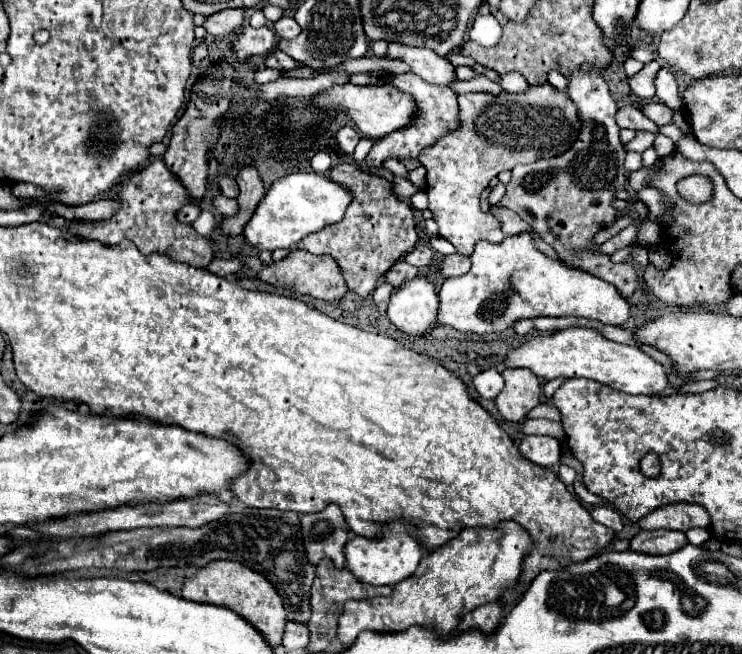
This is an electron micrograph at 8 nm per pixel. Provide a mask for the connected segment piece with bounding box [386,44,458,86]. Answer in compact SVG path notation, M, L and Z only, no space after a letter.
M390 44L388 46L388 58L392 60L402 60L410 66L410 70L420 76L422 80L426 80L428 84L436 84L436 86L450 86L454 82L458 82L456 78L456 68L440 56L434 56L434 52L430 52L428 48L410 48L410 46L402 46L402 44Z

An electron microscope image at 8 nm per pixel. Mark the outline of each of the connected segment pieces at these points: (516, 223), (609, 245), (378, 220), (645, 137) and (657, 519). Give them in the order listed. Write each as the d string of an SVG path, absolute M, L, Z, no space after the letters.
M490 206L490 214L500 222L502 226L502 232L508 236L508 234L518 234L518 232L532 232L530 226L526 226L522 222L522 218L518 218L514 212L510 212L508 208L502 208L502 206Z
M630 224L622 232L618 232L614 238L610 238L608 242L604 242L600 246L600 250L606 252L606 254L614 254L616 250L620 250L624 246L632 246L632 244L638 242L638 232L640 232L640 226L638 224Z
M338 164L328 174L334 182L344 184L352 190L354 200L350 202L344 220L326 226L320 232L306 236L298 248L312 254L328 254L342 268L344 280L352 292L368 298L378 288L380 278L388 268L402 260L420 240L414 224L414 214L408 202L400 200L392 192L392 184L376 174L358 170L354 164Z
M636 132L636 138L632 142L628 142L624 148L628 152L644 152L646 148L650 148L654 142L654 134L650 132Z
M678 502L678 504L666 504L662 508L656 508L654 512L640 518L638 526L644 530L668 528L668 530L686 532L690 528L708 528L710 514L698 504Z

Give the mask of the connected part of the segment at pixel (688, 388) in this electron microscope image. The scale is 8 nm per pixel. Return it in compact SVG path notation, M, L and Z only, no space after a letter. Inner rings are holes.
M706 380L706 382L686 382L680 388L680 392L706 392L706 390L716 388L716 386L720 386L720 384L716 384L714 380Z

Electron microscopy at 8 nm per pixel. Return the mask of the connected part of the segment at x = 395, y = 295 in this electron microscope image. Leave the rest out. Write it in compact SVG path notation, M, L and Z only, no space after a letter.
M422 276L402 284L392 292L388 304L388 320L406 336L420 340L436 328L440 300L434 284Z

